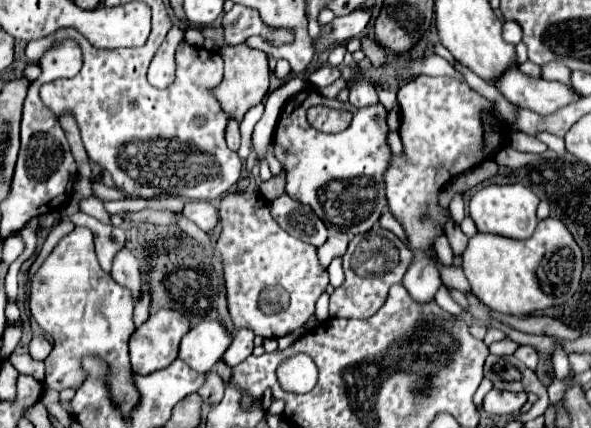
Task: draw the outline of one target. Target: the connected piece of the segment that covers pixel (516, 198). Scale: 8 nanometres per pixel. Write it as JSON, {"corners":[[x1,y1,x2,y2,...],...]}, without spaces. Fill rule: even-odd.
{"corners":[[487,185,481,187,469,203,469,215,475,221,477,229,483,233,497,233,511,239,527,239,533,235,537,227,537,211,539,197,523,185]]}

